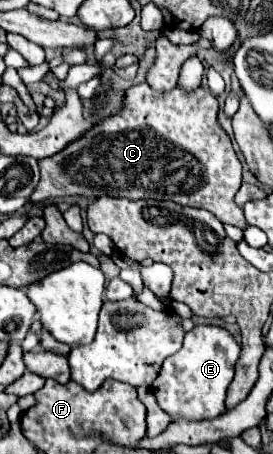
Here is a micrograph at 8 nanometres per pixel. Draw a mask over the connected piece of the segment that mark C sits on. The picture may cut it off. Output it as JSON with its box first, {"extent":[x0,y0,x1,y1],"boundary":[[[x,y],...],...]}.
{"extent":[31,83,247,229],"boundary":[[[147,83],[133,85],[127,91],[127,103],[123,113],[101,119],[81,139],[73,141],[61,153],[41,159],[41,181],[31,195],[31,203],[39,203],[53,197],[85,195],[85,197],[129,197],[129,199],[159,199],[173,201],[189,207],[205,207],[223,223],[239,229],[247,227],[243,209],[235,203],[235,193],[241,187],[241,163],[233,151],[231,139],[217,121],[219,101],[211,91],[195,89],[185,91],[175,87],[171,91],[155,91]]]}

